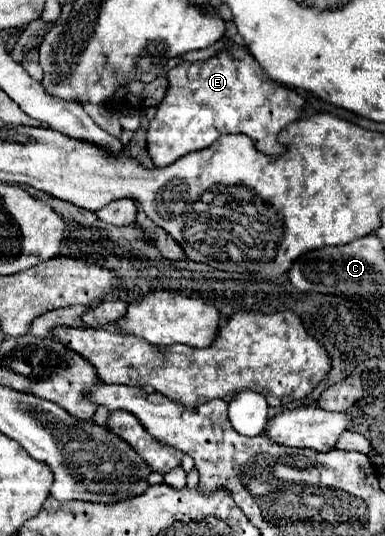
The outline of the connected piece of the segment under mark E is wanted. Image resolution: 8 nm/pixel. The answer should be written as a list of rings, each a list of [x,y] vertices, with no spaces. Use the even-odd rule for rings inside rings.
[[[243,45],[223,49],[207,61],[179,63],[167,75],[167,95],[147,129],[147,151],[155,167],[171,165],[191,151],[205,149],[227,133],[247,135],[265,155],[283,155],[285,149],[277,143],[277,135],[301,117],[305,105],[295,89],[275,83]]]

